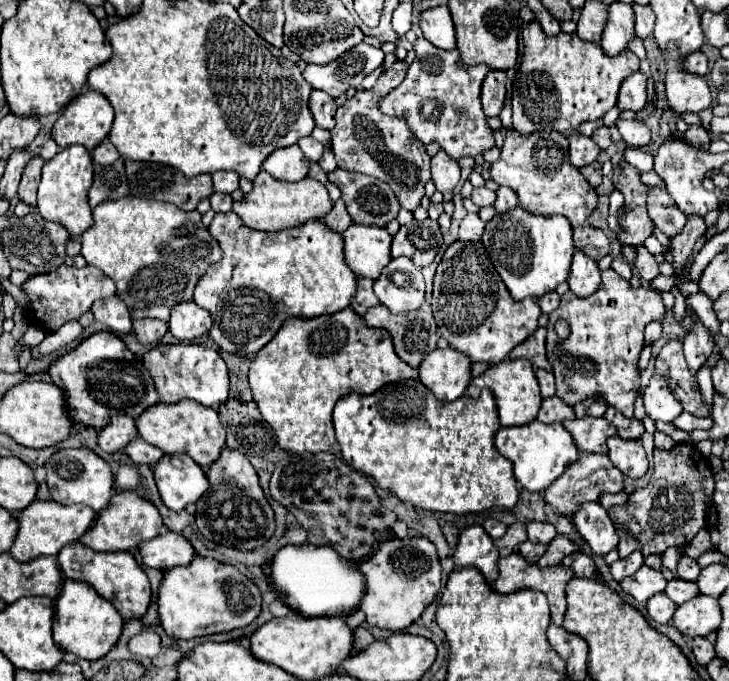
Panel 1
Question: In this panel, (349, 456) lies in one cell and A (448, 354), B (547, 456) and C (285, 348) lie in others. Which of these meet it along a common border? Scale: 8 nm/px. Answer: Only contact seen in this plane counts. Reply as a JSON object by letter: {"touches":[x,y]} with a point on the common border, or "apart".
{"A":{"touches":[436,396]},"B":{"touches":[506,458]},"C":{"touches":[361,394]}}

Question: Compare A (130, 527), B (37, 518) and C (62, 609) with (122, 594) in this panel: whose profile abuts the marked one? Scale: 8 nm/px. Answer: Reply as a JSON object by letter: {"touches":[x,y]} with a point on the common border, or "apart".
{"A":{"touches":[102,551]},"B":{"touches":[65,545]},"C":{"touches":[99,594]}}

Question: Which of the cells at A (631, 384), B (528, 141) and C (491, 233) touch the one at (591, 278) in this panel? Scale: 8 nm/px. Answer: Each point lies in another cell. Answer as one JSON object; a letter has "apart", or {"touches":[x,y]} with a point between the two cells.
{"A":{"touches":[592,292]},"B":{"touches":[586,254]},"C":{"touches":[570,264]}}

